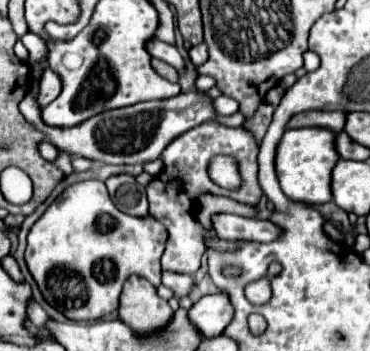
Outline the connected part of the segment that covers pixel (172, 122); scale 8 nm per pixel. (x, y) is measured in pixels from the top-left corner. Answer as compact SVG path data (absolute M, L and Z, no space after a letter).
M36 90L28 92L26 98L22 100L20 112L26 116L26 120L30 120L30 124L36 124L40 132L46 132L48 140L54 142L58 150L68 152L72 156L90 158L100 164L138 164L138 162L144 164L144 162L156 160L160 158L160 152L164 152L166 144L174 140L174 136L180 136L182 132L196 128L198 124L206 120L216 118L214 100L206 92L200 92L200 90L180 92L178 96L166 98L166 100L148 100L148 102L138 102L134 106L126 106L126 108L106 110L72 128L46 126L42 122L40 106L36 100L38 100Z

